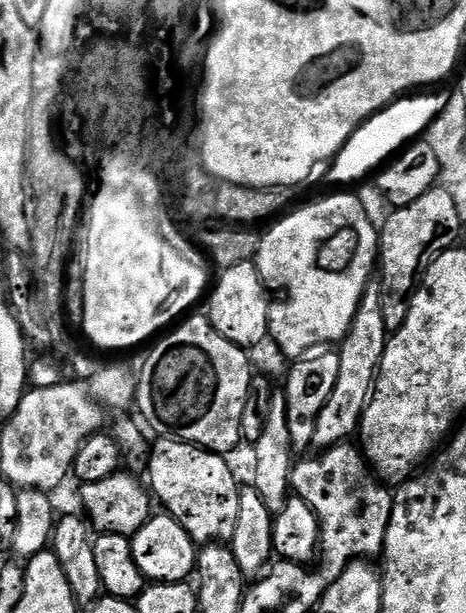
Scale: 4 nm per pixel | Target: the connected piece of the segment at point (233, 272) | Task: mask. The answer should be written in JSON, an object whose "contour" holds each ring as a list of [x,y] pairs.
{"contour":[[[253,262],[227,267],[221,272],[218,284],[209,292],[208,318],[217,331],[238,347],[253,349],[267,342],[270,334],[271,296],[262,284],[262,278]]]}

